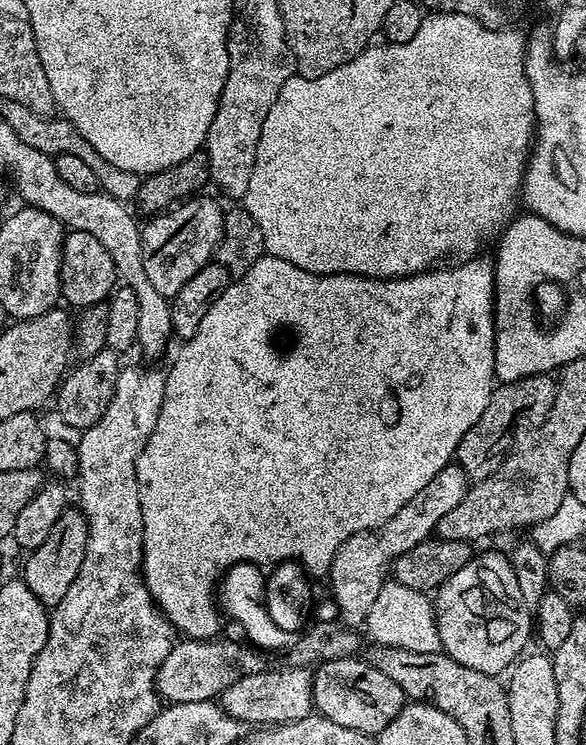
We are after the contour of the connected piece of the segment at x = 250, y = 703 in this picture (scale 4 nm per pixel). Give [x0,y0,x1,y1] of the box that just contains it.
[222,667,314,726]

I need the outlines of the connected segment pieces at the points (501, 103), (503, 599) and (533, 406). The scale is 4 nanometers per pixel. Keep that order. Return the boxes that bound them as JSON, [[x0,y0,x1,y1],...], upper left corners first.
[[242,12,536,280],[434,552,534,676],[454,374,557,481]]

